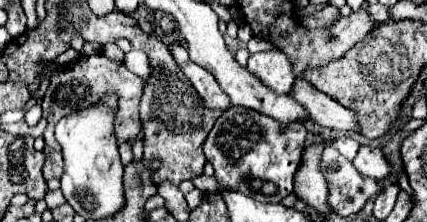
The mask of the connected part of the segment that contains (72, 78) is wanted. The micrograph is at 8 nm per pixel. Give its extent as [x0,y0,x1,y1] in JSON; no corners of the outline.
[42,53,144,179]

